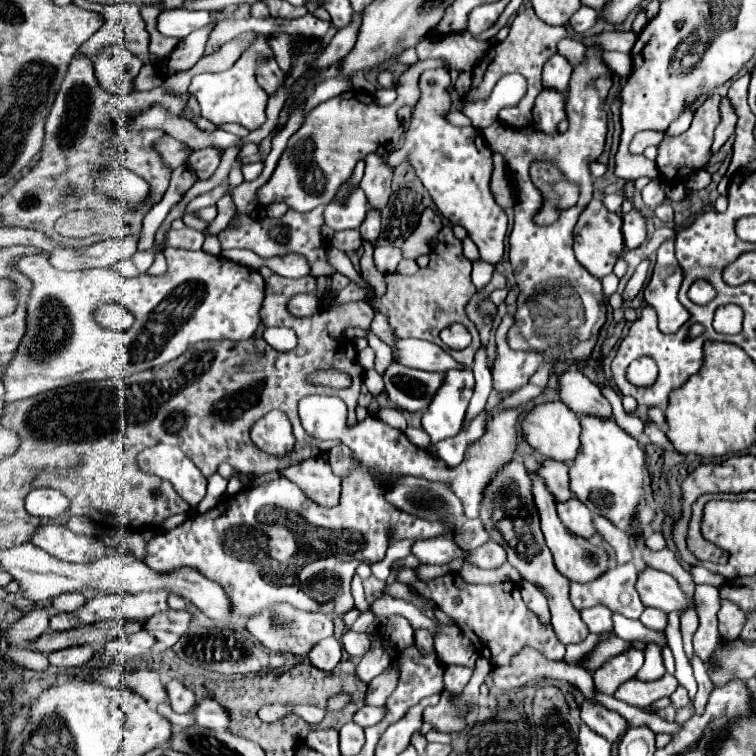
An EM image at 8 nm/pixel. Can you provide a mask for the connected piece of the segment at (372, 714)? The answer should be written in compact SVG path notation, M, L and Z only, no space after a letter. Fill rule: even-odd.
M362 706L356 714L354 714L354 722L358 726L372 726L378 724L384 718L384 706L382 708L374 708L374 706Z

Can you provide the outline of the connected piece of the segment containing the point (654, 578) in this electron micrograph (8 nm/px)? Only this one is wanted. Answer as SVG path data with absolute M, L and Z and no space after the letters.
M652 568L640 570L636 580L636 590L644 606L660 608L666 614L672 610L694 608L694 600L688 600L682 594L678 582L666 572L658 572Z

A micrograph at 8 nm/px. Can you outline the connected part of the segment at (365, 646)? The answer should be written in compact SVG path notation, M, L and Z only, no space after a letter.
M350 629L342 637L342 645L350 655L362 657L370 649L371 640L367 633L357 633Z

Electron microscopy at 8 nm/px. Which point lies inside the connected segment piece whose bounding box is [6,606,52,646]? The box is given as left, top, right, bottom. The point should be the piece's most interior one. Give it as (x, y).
(34, 623)

